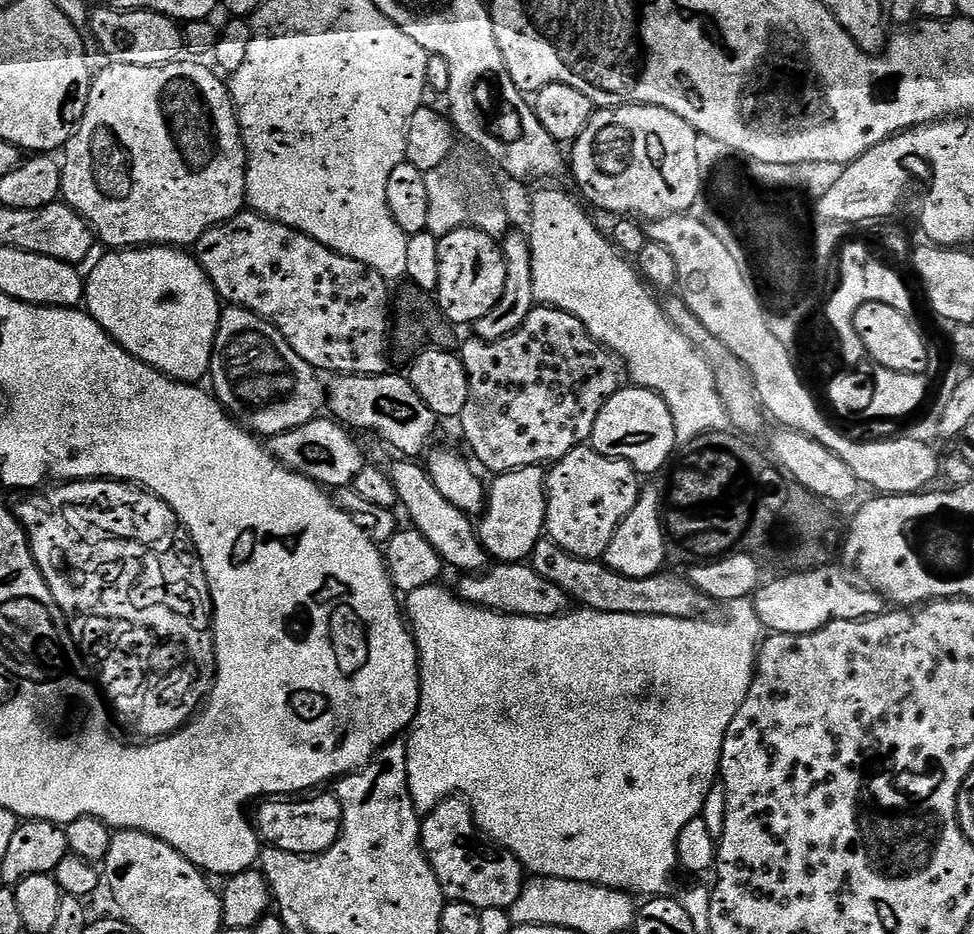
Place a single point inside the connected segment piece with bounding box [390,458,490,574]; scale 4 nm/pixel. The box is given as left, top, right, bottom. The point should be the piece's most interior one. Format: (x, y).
(453, 533)

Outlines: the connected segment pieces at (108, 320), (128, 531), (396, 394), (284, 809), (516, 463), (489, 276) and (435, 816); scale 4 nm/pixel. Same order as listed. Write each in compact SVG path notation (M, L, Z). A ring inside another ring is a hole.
M141 246L127 250L108 250L105 253L105 256L93 266L92 273L87 273L84 281L84 304L88 315L93 316L98 322L98 326L102 326L102 330L106 330L109 336L117 344L121 344L134 358L146 362L152 368L157 368L159 372L164 372L170 379L183 380L185 382L203 381L200 379L203 376L205 379L209 375L212 366L212 351L214 350L214 342L220 325L222 301L220 295L214 290L214 286L204 272L204 267L201 266L199 260L196 259L191 251L185 250L180 246Z
M97 478L73 480L61 483L61 485L61 488L52 488L49 492L40 490L35 494L25 495L28 497L20 505L15 505L14 515L20 521L24 535L28 537L32 556L50 586L50 594L54 594L54 602L58 602L64 619L68 621L68 632L72 636L72 642L76 645L83 663L85 665L88 663L96 671L96 676L100 679L101 684L99 687L102 689L111 711L115 715L117 712L134 731L141 732L144 735L141 737L170 736L183 728L193 716L201 711L202 705L208 699L209 692L212 691L212 683L216 681L216 642L212 593L208 591L208 579L204 573L202 562L196 554L196 548L192 544L192 537L188 535L184 525L181 524L167 502L160 500L148 489L142 488L138 484Z
M391 371L383 372L381 376L351 376L345 372L329 375L326 380L326 408L333 412L329 413L339 423L353 429L365 428L368 432L377 432L400 454L416 458L420 451L423 453L433 443L431 440L438 417L429 410L426 402L422 402L407 375L392 375Z
M313 793L312 798L270 798L261 801L254 815L254 826L260 838L273 848L300 856L320 855L329 849L340 836L343 812L340 800L333 793L322 793Z
M547 306L533 307L517 332L501 340L463 341L458 355L468 375L468 401L460 412L458 423L464 431L464 440L476 455L475 463L489 468L492 474L513 472L531 464L551 465L578 445L591 441L594 422L602 414L602 406L619 392L626 380L626 371L619 357L598 343L566 310Z
M467 227L439 237L436 248L436 288L434 295L440 301L440 309L451 324L475 325L478 318L490 314L502 298L502 286L506 286L506 262L503 247L497 237L488 236L479 228Z
M459 795L447 796L444 801L442 801L438 806L434 806L432 812L427 813L420 821L420 845L424 848L424 853L426 858L430 862L430 866L434 870L434 874L438 878L438 882L442 886L445 897L448 900L457 900L458 902L466 902L467 904L472 904L475 908L507 908L511 909L514 902L518 902L518 894L522 894L526 883L526 869L523 864L521 864L518 857L514 854L510 854L510 850L506 850L500 844L495 844L493 840L484 835L480 831L480 827L477 826L476 820L472 817L472 808L468 804L468 801L461 798Z

